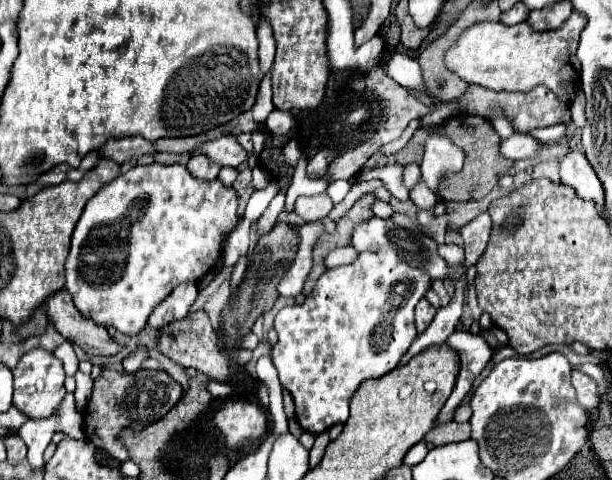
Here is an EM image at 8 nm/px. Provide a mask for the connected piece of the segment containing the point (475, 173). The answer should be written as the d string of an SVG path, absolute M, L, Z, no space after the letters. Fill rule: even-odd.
M453 115L441 123L435 125L435 131L439 135L447 135L457 147L461 147L465 151L465 165L463 165L463 171L459 173L459 177L455 177L455 181L451 179L451 193L455 195L453 201L463 201L463 199L469 199L469 191L473 187L477 187L477 195L475 199L481 199L485 197L499 181L499 175L513 169L515 161L511 159L505 159L499 151L499 143L501 143L501 137L499 133L495 133L495 127L491 121L483 119L483 117L477 117L477 115Z

